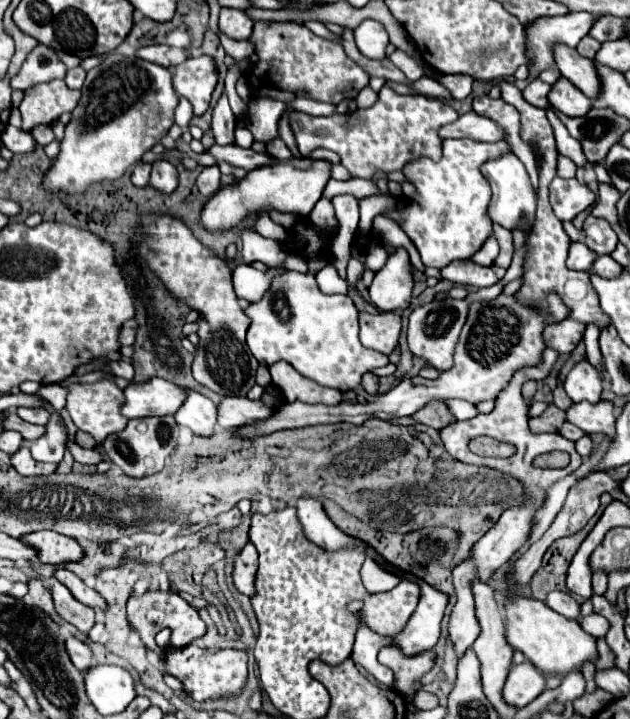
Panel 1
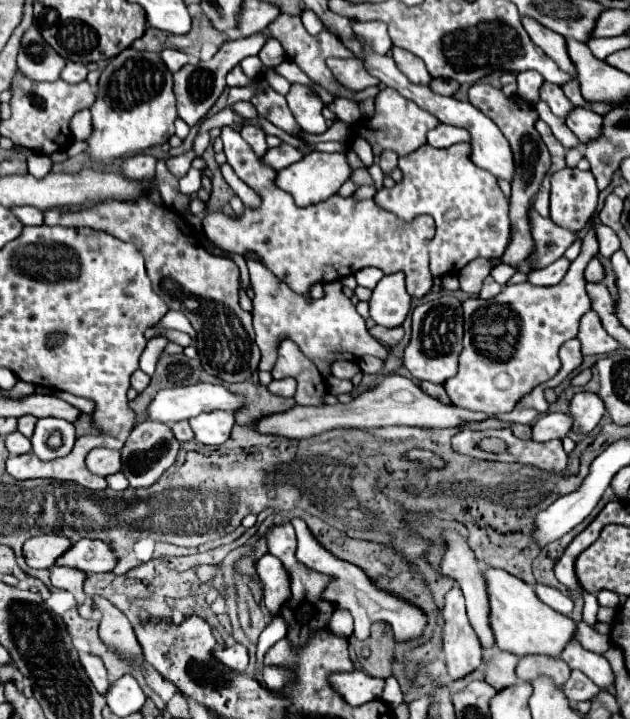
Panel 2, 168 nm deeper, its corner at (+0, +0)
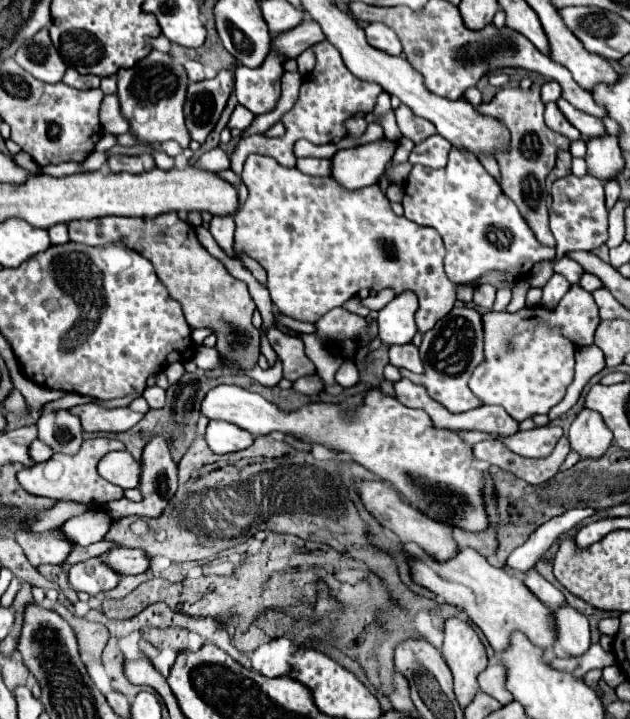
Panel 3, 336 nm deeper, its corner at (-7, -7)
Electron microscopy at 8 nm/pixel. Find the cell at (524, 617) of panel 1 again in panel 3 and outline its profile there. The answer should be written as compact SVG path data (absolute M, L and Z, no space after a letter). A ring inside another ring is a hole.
M461 548L459 554L445 564L435 562L433 558L415 558L411 560L411 572L417 584L429 588L441 600L467 612L469 620L483 630L497 654L509 648L509 636L513 632L523 632L529 642L541 648L545 654L553 648L553 640L557 640L557 632L553 632L553 610L537 600L537 596L533 596L521 580L491 566L487 558L473 548Z

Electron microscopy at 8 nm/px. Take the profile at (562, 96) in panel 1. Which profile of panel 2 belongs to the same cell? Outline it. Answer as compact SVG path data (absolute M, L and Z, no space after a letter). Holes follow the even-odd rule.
M576 107L574 113L566 117L566 125L572 129L582 145L596 141L602 135L602 117L590 113L590 109L586 107Z

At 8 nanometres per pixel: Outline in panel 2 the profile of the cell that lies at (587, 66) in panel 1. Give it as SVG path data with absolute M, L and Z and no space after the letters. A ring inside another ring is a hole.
M522 17L522 25L530 33L530 39L534 41L534 45L538 45L558 67L566 69L566 73L576 77L574 65L566 53L566 39L562 35L546 29L544 25L540 25L538 21L534 21L530 17Z

